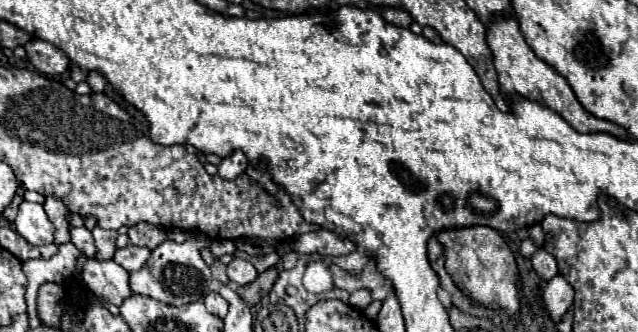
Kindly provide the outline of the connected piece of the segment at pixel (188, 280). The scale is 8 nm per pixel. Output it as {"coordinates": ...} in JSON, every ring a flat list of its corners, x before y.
{"coordinates":[[204,235,192,237,184,243,166,239,150,253,150,259,146,261,146,265,140,271,130,273,132,293,148,295,166,305,184,305,184,303,192,303,192,301,202,301,202,297,210,291,208,285,212,281,210,269,204,263,204,259,200,257,200,249,208,243,210,243,210,239,206,239]]}

